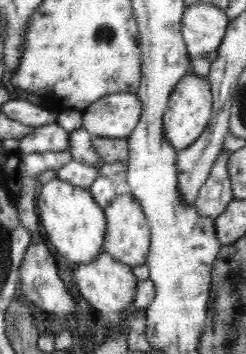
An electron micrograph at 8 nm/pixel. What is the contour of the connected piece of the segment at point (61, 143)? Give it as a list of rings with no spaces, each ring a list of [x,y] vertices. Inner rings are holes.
[[[57,123],[36,127],[32,135],[21,139],[18,150],[22,153],[42,153],[45,151],[69,151],[70,133]]]

